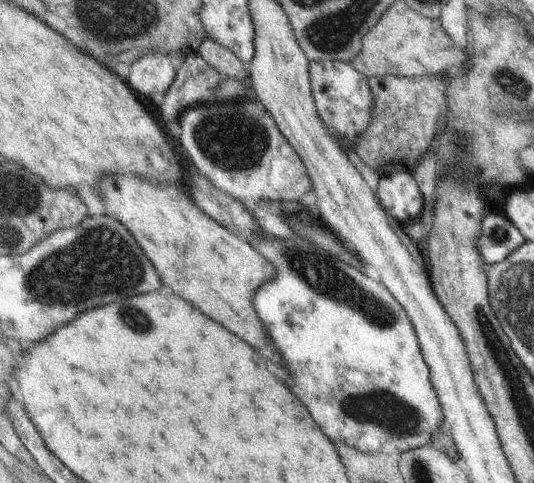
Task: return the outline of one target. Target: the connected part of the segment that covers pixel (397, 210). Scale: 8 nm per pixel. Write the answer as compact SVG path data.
M410 171L382 175L377 190L379 201L397 221L416 220L424 210L424 196Z

